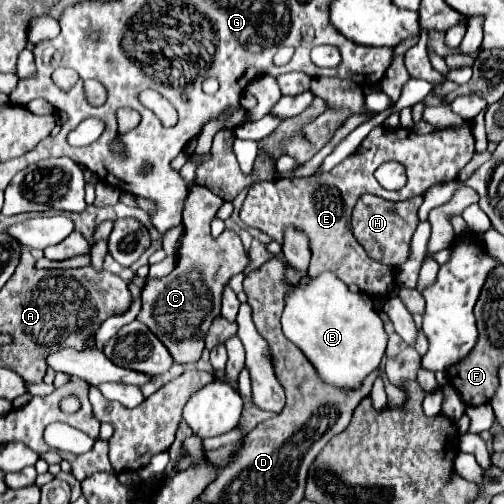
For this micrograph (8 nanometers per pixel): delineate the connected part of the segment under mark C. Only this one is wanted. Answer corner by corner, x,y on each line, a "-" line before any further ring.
195,186
183,210
185,236
177,250
177,264
173,272
165,278
151,280
143,286
141,312
137,320
143,322
171,352
175,364
197,362
203,352
203,336
211,326
211,320
219,316
223,284
237,272
243,272
249,264
249,254
245,252
241,238
233,230
223,230
221,236
213,238
209,224
211,218
221,208
223,200
203,186

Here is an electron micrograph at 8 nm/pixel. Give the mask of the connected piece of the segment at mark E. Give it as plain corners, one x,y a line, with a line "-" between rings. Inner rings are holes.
465,122
461,128
433,130
427,136
421,136
407,128
385,130
383,126
377,126
361,142
357,154
345,158
325,174
295,180
277,178
253,184
249,188
249,194
243,202
239,216
245,224
259,228
277,242
283,242
283,230
287,226
301,228
311,238
313,258
309,266
309,276
317,276
319,272
331,270
345,284
357,284
361,292
369,296
385,296
387,286
393,284
393,268
391,266
387,268
385,264
371,260
363,250
363,246
355,240
351,232
351,210
355,202
365,192
393,202
423,196
431,186
455,180
459,170
473,158
473,146
475,146
473,122
-
387,160
397,160
399,164
405,166
407,184
397,192
381,188
377,178
373,176
375,170

